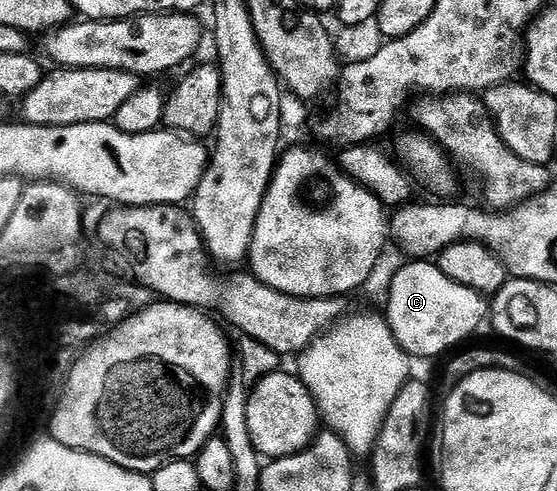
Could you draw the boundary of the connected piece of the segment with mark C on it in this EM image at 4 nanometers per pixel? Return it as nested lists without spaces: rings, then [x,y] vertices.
[[[431,261],[404,262],[403,268],[393,277],[385,296],[386,303],[387,326],[401,349],[416,360],[431,359],[442,351],[458,348],[462,339],[469,338],[478,329],[482,319],[484,322],[489,311],[480,292],[451,280]]]

